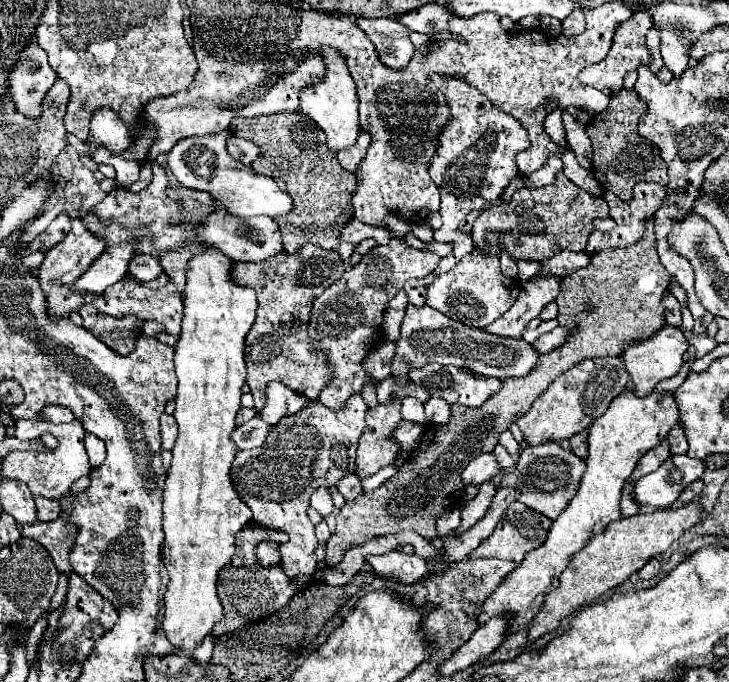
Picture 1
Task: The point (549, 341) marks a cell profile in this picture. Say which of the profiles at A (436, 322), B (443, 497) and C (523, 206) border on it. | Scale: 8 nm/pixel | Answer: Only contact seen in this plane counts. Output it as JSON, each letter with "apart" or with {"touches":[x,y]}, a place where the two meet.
{"A":{"touches":[536,349]},"B":{"touches":[564,342]},"C":"apart"}

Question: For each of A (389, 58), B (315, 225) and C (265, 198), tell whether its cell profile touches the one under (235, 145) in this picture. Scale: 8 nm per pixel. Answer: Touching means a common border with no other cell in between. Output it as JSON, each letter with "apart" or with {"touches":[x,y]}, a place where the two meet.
{"A":"apart","B":{"touches":[253,142]},"C":{"touches":[232,156]}}

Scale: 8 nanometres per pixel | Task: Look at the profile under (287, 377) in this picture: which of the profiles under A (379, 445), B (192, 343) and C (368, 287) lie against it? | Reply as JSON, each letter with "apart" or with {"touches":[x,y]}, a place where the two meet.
{"A":"apart","B":{"touches":[253,321]},"C":{"touches":[310,338]}}

